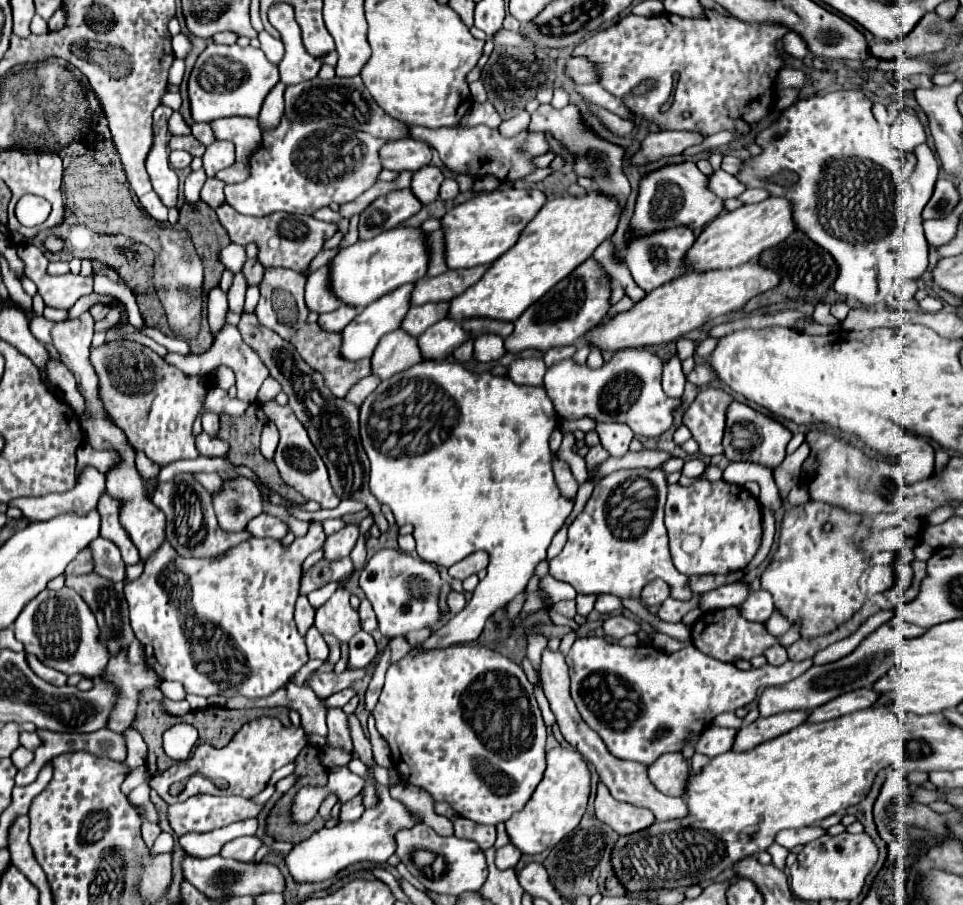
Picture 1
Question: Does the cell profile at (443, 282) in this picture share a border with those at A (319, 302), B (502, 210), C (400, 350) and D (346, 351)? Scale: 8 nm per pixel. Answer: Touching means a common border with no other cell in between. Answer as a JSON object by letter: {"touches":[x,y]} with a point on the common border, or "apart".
{"A":"apart","B":{"touches":[466,267]},"C":"apart","D":{"touches":[410,295]}}

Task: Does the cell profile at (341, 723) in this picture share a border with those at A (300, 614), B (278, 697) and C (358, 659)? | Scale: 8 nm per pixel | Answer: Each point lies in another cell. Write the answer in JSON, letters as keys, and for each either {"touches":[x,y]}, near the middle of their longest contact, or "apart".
{"A":"apart","B":{"touches":[326,722]},"C":"apart"}

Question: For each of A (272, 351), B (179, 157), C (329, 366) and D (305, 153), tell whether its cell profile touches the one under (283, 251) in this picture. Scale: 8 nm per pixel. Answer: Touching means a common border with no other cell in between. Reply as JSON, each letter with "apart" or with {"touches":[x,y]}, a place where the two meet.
{"A":"apart","B":"apart","C":{"touches":[285,267]},"D":{"touches":[266,214]}}

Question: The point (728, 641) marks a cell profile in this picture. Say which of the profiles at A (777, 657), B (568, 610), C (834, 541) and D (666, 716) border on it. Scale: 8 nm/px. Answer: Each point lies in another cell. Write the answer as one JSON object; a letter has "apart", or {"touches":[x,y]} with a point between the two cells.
{"A":{"touches":[769,647]},"B":"apart","C":{"touches":[748,618]},"D":{"touches":[709,654]}}

